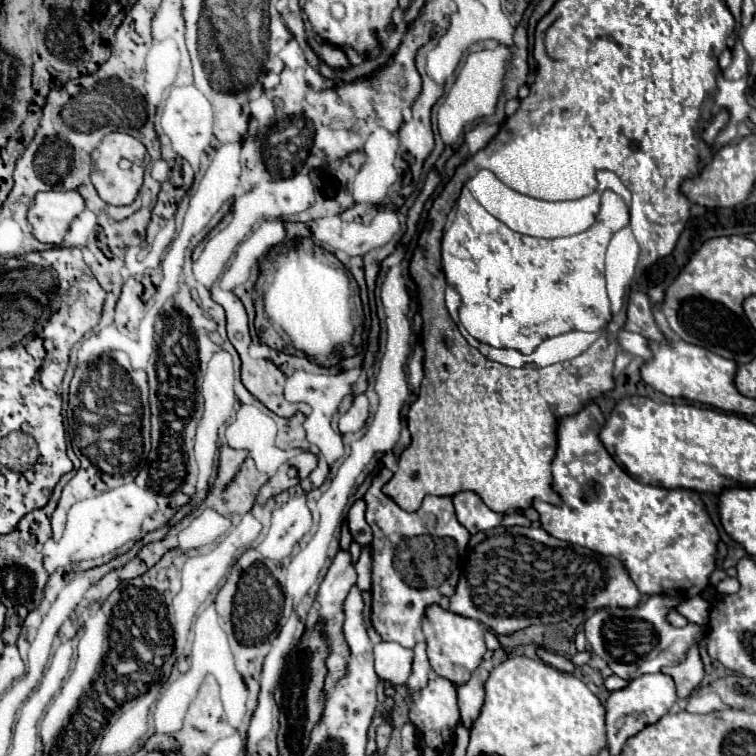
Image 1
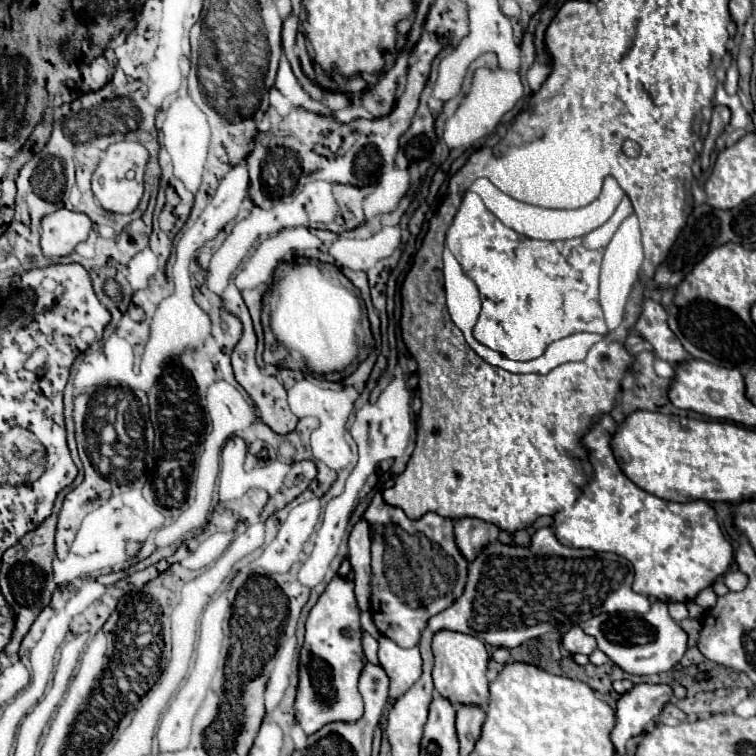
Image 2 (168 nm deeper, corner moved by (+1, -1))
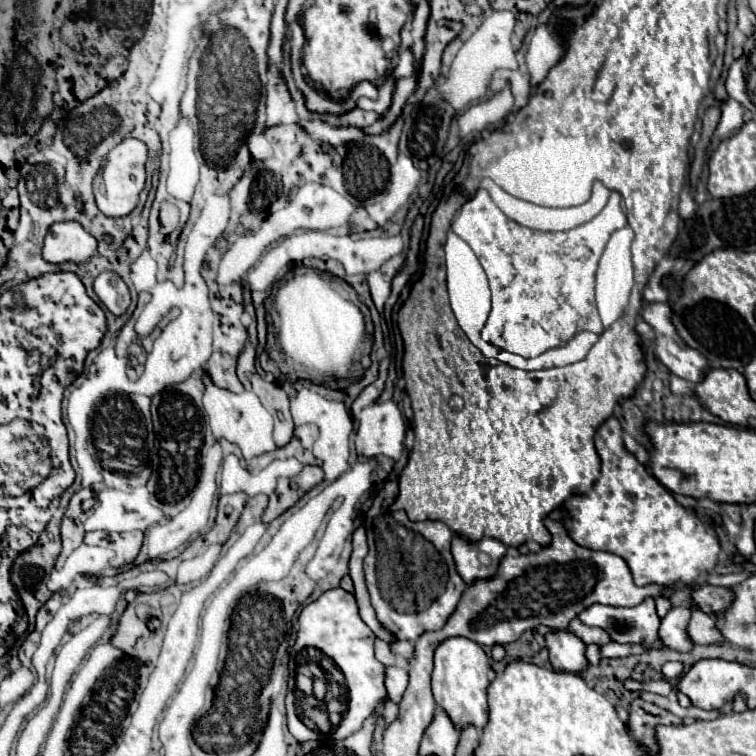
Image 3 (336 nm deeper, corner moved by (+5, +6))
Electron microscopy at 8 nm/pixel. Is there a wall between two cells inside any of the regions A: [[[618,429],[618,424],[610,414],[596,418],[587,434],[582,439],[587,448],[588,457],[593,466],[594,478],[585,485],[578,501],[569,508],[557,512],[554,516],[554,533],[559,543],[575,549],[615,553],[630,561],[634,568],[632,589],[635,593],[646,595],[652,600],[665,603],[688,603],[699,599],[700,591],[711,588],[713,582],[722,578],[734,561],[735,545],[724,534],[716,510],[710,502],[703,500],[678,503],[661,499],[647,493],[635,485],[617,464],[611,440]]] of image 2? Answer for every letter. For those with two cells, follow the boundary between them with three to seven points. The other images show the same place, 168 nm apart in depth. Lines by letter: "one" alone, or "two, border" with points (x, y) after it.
A: one

